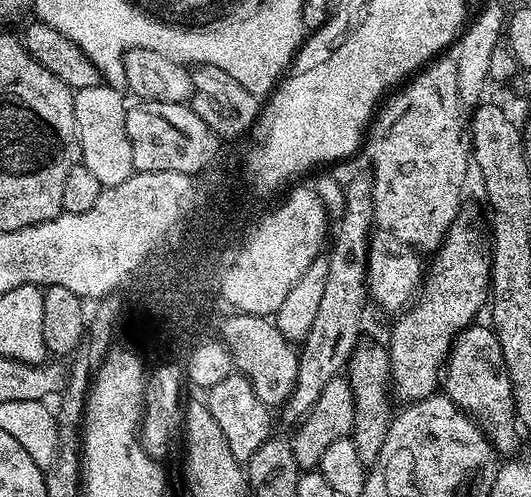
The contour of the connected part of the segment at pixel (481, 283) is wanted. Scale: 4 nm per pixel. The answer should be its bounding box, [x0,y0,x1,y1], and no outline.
[386,218,492,402]

